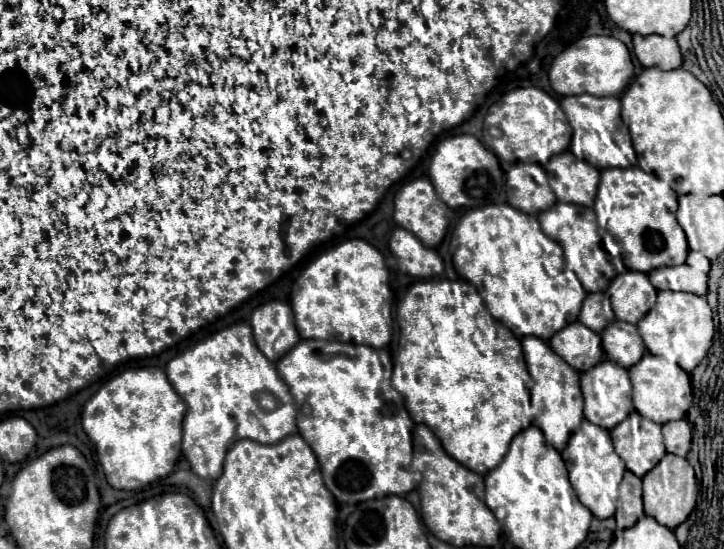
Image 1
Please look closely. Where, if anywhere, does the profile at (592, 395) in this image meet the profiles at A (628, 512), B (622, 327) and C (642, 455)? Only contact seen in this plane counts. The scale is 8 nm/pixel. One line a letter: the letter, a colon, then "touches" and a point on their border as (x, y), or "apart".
A: apart
B: touches (616, 363)
C: touches (623, 419)

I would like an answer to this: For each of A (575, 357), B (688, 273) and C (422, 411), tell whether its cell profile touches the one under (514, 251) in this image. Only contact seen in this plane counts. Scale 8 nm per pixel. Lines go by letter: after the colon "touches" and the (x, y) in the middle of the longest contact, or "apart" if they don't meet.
A: touches (561, 328)
B: apart
C: touches (490, 312)

